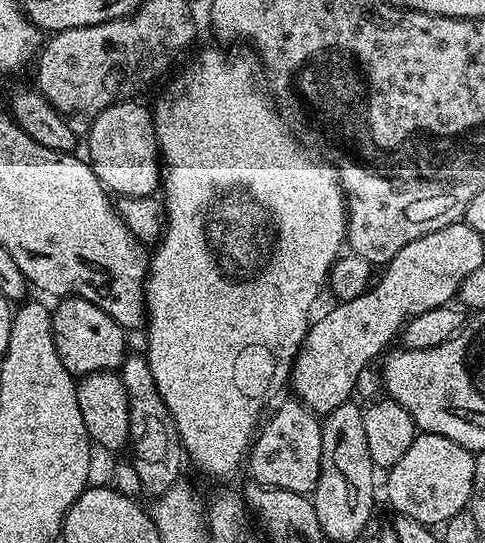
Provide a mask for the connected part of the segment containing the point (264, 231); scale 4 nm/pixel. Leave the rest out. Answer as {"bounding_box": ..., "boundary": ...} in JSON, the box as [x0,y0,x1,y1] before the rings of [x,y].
{"bounding_box":[145,49,347,477],"boundary":[[[221,49],[203,50],[198,55],[197,62],[190,69],[183,70],[166,87],[165,94],[157,101],[157,106],[154,104],[151,109],[157,148],[163,162],[165,231],[152,250],[149,276],[145,283],[145,312],[147,330],[149,329],[147,358],[155,385],[177,429],[180,448],[187,454],[190,462],[193,460],[194,467],[209,477],[229,477],[240,469],[242,472],[259,429],[257,416],[284,385],[286,388],[290,384],[293,361],[301,350],[301,344],[311,324],[309,312],[317,301],[317,292],[328,282],[329,269],[342,256],[343,246],[347,241],[347,198],[341,188],[336,168],[328,160],[313,161],[312,155],[296,141],[298,138],[291,132],[290,126],[281,122],[282,114],[263,84],[258,62],[250,57],[225,57]]]}

